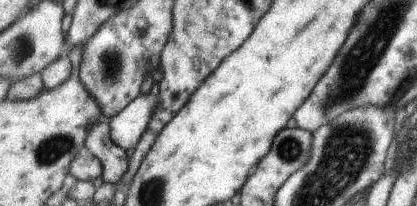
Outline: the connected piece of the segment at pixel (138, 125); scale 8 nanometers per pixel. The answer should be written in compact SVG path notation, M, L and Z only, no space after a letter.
M155 82L150 93L142 94L120 115L110 118L112 137L119 146L125 150L140 146L162 104L161 91L160 83Z

